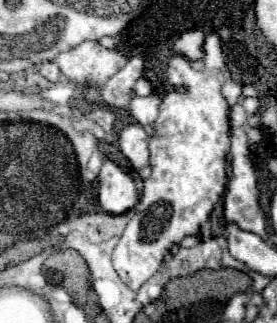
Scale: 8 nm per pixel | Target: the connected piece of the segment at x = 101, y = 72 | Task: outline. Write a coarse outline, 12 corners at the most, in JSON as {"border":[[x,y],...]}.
{"border":[[83,41],[55,63],[71,81],[99,87],[127,63]]}

